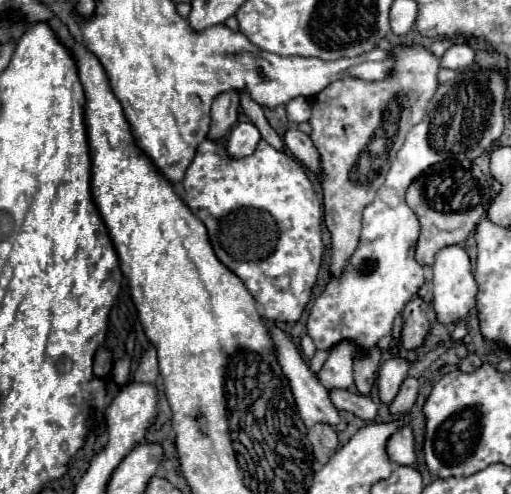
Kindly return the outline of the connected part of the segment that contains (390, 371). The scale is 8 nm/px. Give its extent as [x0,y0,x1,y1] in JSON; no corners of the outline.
[377,356,409,406]

